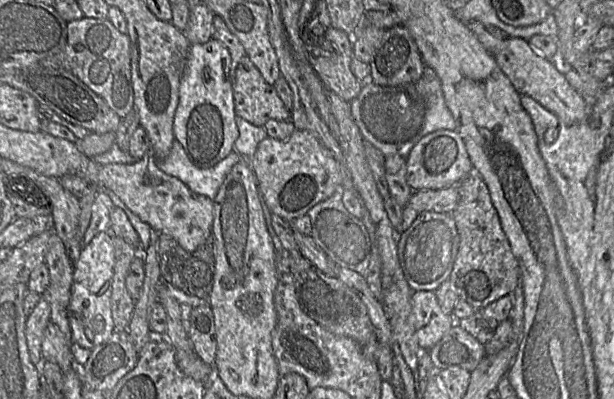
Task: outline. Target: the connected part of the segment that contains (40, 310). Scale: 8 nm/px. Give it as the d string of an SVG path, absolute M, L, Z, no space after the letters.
M41 297L33 311L27 316L25 335L31 362L36 365L42 358L43 332L50 322L50 305Z

